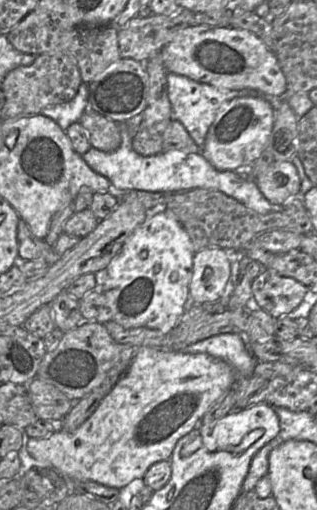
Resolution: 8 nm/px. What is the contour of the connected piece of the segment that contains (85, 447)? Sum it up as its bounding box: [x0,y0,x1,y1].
[26,346,239,489]

